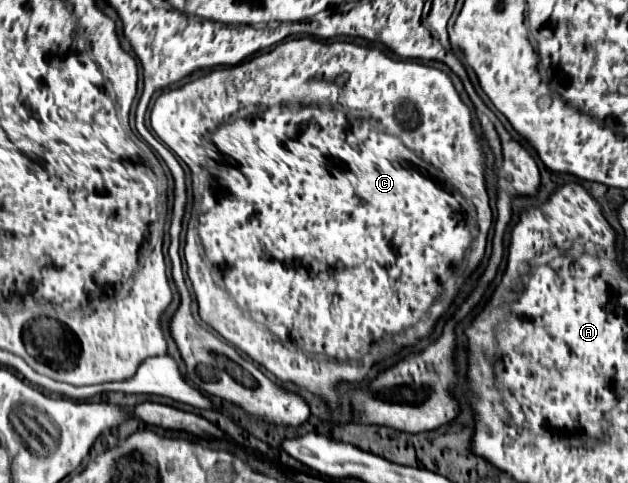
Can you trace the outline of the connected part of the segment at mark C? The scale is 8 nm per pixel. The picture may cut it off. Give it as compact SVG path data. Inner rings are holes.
M303 37L303 39L295 39L295 41L285 41L285 43L281 43L281 45L277 45L273 51L269 51L269 53L261 53L261 55L255 55L255 57L251 57L249 61L243 61L243 63L239 63L239 65L235 65L235 67L225 67L225 69L215 69L215 71L211 71L211 73L207 73L205 77L199 77L199 79L195 79L195 81L191 81L191 83L187 83L187 85L183 85L183 87L179 87L179 89L167 89L167 91L163 91L159 97L157 97L157 101L153 103L153 109L151 109L151 127L153 127L153 131L159 135L159 139L175 153L175 155L179 155L187 165L189 165L189 169L191 169L192 179L199 178L201 170L196 169L195 167L191 168L191 165L201 165L201 169L207 169L209 173L211 173L211 189L209 189L209 193L203 194L196 194L194 193L194 183L193 183L193 212L191 220L198 218L199 225L197 225L197 233L199 233L199 239L201 239L201 243L197 241L197 243L187 243L187 247L185 247L185 261L187 261L187 277L189 277L189 281L191 281L191 287L193 287L193 295L195 295L195 299L197 299L197 303L199 303L199 317L205 321L205 323L209 323L227 343L231 343L231 345L235 345L241 353L245 353L247 357L251 357L255 363L259 363L259 365L263 365L267 371L271 371L279 381L293 381L293 383L297 383L297 385L301 385L301 387L305 387L305 389L309 389L311 393L317 393L317 395L323 395L327 401L329 401L329 407L337 407L339 403L337 403L337 395L333 393L333 389L335 389L335 385L339 383L339 381L359 381L359 379L363 379L365 375L367 375L367 371L371 369L371 365L373 363L377 363L377 361L381 361L383 357L387 357L387 355L391 355L391 353L395 353L397 349L404 348L406 346L413 346L415 345L420 339L429 336L431 331L433 331L436 322L438 319L445 313L445 311L449 308L449 306L454 302L455 297L457 295L458 290L463 285L466 277L466 271L469 270L469 273L473 271L473 267L480 263L486 248L487 243L487 236L488 232L492 226L492 211L489 205L489 197L487 197L487 191L485 191L485 181L483 181L483 149L481 149L481 143L479 143L479 137L477 137L477 133L473 131L473 113L471 113L471 109L459 99L459 95L457 95L457 91L455 91L455 87L453 87L453 83L451 83L451 79L443 73L443 71L439 71L439 69L435 69L435 67L427 67L427 65L421 65L421 63L415 63L415 61L395 61L395 59L391 59L391 57L387 57L381 49L377 49L377 47L363 47L363 45L355 45L355 43L331 43L331 45L327 45L327 43L321 43L321 41L315 41L315 39L311 39L311 37ZM311 79L315 79L315 81L319 81L319 85L327 85L327 89L331 89L331 101L323 101L323 104L330 104L330 105L315 105L315 103L311 103L311 105L301 105L307 107L289 107L289 105L285 105L285 93L287 91L297 91L299 93L299 85L301 83L305 83L305 81L311 81ZM349 93L375 93L375 95L365 95L363 99L365 101L357 101L357 95L353 97L353 95L349 95ZM359 115L363 115L363 117L367 117L367 119L375 119L375 121L359 121ZM421 157L423 157L423 161L428 163L433 169L429 169L429 167L423 167L423 161L421 161ZM463 197L467 197L473 205L475 205L475 217L477 217L477 233L473 235L469 229L467 229L467 209L461 209L461 207L457 207L459 203L461 205L465 205L463 203ZM207 261L211 261L211 267L217 267L217 269L221 269L220 277L223 278L223 283L225 284L225 289L229 291L229 295L237 301L237 305L241 307L241 309L249 309L249 311L257 311L257 309L261 309L263 313L265 313L265 317L273 317L275 321L281 321L283 325L285 325L285 329L289 331L289 337L285 339L285 341L281 341L277 335L273 335L265 325L261 325L261 323L257 323L253 317L249 317L249 315L245 315L237 305L235 305L235 301L231 301L231 297L227 297L227 291L221 287L221 285L217 285L215 283L215 279L213 279L213 271L211 271L211 267L209 267L209 263Z

